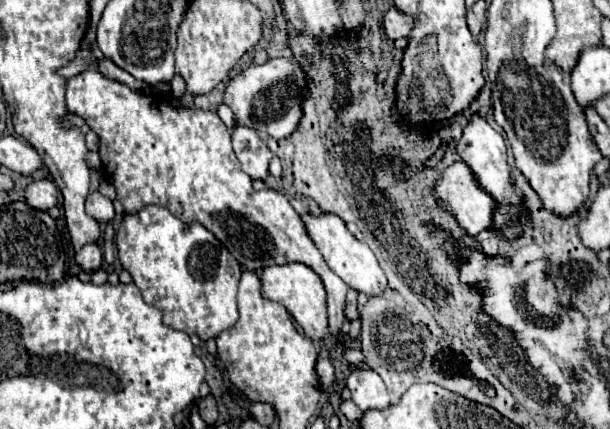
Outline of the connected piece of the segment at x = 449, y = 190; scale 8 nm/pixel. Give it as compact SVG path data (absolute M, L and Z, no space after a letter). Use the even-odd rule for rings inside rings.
M458 160L444 170L444 178L440 180L440 184L436 188L436 198L446 206L448 212L452 212L458 218L458 224L464 228L464 232L468 236L476 236L480 230L492 226L492 214L494 214L496 202L488 192L484 192L478 186L478 182L466 162Z

